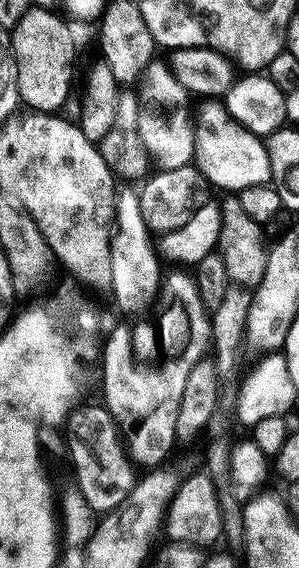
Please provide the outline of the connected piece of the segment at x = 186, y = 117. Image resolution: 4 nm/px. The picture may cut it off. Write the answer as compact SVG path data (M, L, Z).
M165 59L150 61L146 73L140 81L142 93L137 93L138 129L140 142L148 150L151 161L161 170L185 168L191 163L194 150L195 117L190 116L192 97L189 90L182 86L173 69Z

